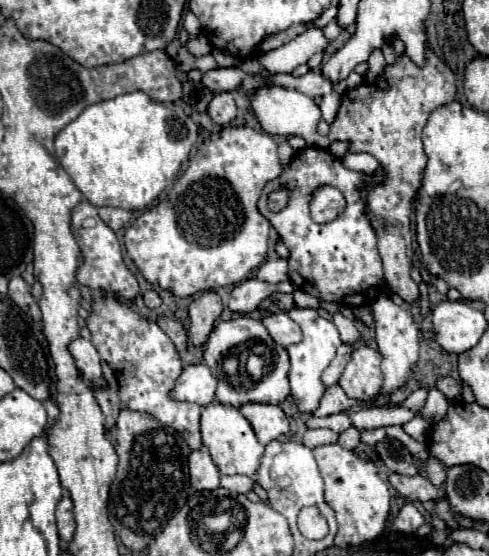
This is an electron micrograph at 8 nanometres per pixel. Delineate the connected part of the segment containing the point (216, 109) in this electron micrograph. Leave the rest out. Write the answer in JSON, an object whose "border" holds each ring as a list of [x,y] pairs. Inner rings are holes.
{"border":[[[220,92],[220,94],[216,94],[216,96],[210,100],[208,114],[210,114],[210,118],[212,118],[216,124],[220,124],[220,126],[230,124],[230,122],[236,118],[236,104],[234,104],[232,94],[230,94],[230,92]]]}

